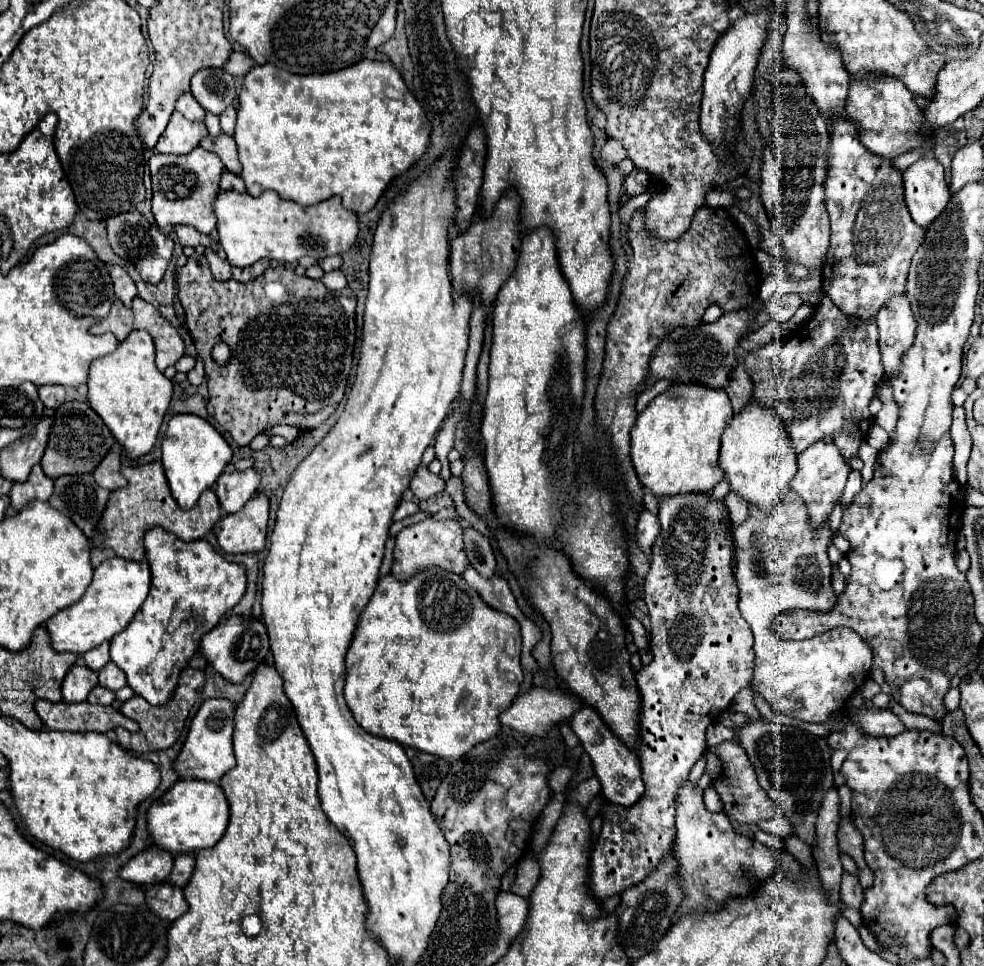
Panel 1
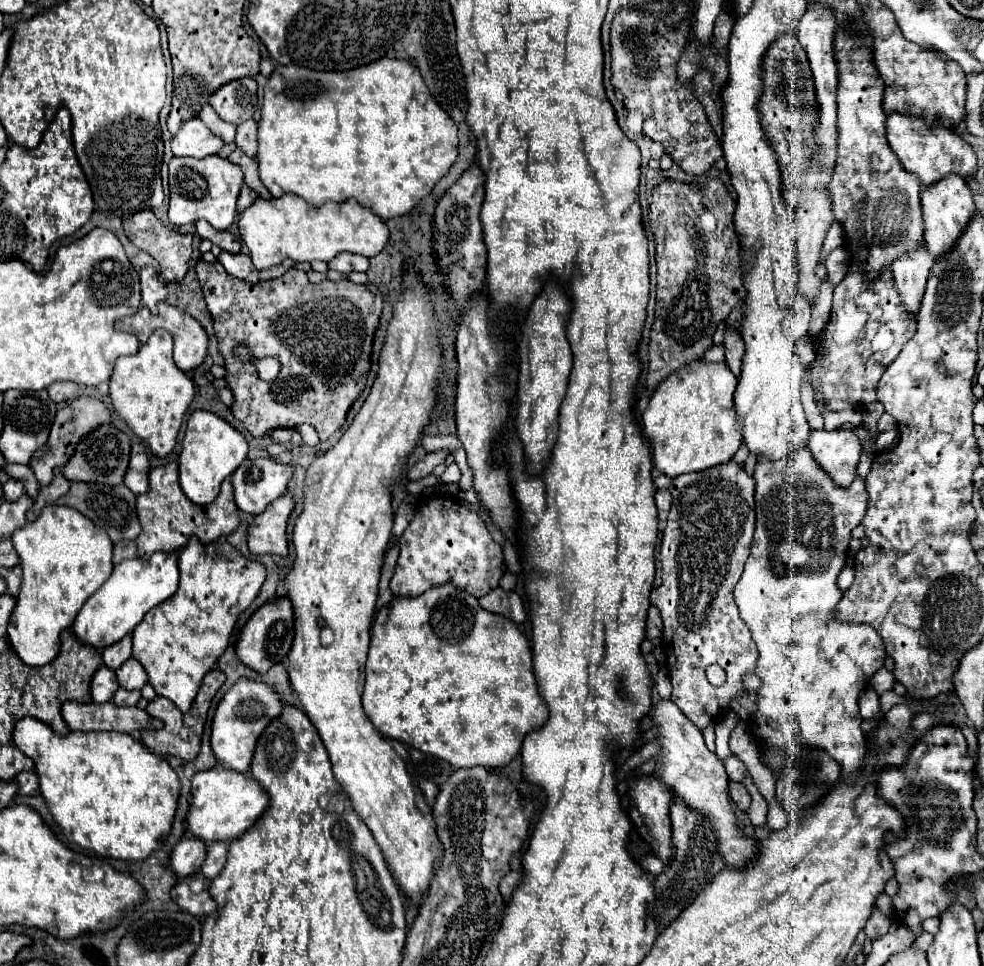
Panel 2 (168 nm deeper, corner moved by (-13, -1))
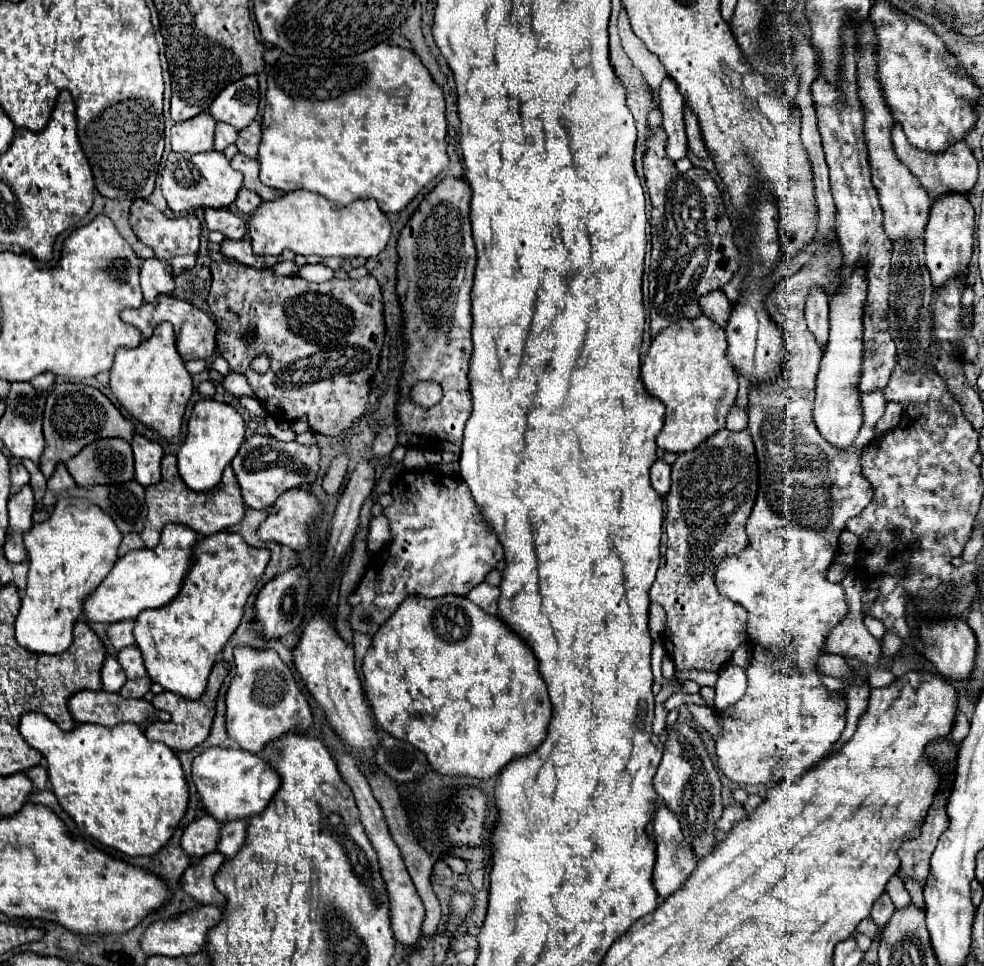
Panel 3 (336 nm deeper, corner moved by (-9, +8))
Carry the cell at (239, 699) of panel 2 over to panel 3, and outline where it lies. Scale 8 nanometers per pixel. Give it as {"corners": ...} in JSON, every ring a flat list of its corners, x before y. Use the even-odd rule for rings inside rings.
{"corners":[[236,646,236,676,226,694,226,728,228,736,240,748,260,754,272,740,294,732,308,732,312,726,312,710,302,692,294,668,284,664,274,650]]}

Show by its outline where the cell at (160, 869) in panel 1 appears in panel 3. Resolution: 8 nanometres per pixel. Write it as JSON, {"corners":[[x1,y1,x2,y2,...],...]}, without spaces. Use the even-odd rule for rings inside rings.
{"corners":[[202,816,202,818,196,818,186,830,184,830,184,836,182,836,182,848,194,856,194,860,210,854,216,850,218,846,218,840,220,840,220,830,222,830,222,824,212,818,212,816]]}

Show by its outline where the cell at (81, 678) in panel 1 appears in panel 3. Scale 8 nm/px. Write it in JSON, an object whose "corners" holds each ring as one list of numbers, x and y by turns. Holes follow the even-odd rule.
{"corners":[[108,656,106,662,104,662,104,668,102,668,102,684,104,684,104,690,118,692,124,686,126,680,128,678,126,678,122,666,118,664,118,660,114,656]]}

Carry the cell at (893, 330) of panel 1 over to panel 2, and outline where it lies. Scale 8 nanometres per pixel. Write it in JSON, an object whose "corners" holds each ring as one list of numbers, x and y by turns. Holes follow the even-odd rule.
{"corners":[[922,249,922,251,914,251,914,255,904,255,902,259,896,259,896,263,892,265,894,285,910,317,916,317,920,309,930,263,934,263,934,259,930,257,928,251]]}

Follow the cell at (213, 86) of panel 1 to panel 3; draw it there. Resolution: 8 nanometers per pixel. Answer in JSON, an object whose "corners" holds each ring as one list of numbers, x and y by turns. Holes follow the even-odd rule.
{"corners":[[246,76,222,90,212,102,210,112,216,122,226,122,236,130,246,128,258,114,258,80,256,76]]}

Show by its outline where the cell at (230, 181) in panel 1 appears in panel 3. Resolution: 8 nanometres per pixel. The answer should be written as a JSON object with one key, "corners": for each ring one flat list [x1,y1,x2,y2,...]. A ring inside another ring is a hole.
{"corners":[[242,188,238,198,236,198,236,206,244,214,252,214,260,204,262,204,262,198,258,198,258,194,254,194,254,192,246,190,246,188]]}

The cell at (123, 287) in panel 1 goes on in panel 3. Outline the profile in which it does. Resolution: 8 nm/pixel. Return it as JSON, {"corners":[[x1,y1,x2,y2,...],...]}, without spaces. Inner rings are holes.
{"corners":[[158,258,144,260,140,268,140,286,146,302,156,302,160,294,172,294,174,278,170,264]]}

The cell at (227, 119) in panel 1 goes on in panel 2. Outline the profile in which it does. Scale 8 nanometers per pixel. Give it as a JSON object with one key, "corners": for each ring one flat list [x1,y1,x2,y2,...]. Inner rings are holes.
{"corners":[[248,119,236,127,236,145,250,157,256,157,256,121]]}

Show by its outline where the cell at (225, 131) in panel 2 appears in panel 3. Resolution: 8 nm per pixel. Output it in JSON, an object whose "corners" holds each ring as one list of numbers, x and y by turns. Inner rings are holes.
{"corners":[[222,122,216,124,216,138,214,138,214,150,222,152,226,146,234,144,238,138,238,130,234,130,232,126,226,126]]}

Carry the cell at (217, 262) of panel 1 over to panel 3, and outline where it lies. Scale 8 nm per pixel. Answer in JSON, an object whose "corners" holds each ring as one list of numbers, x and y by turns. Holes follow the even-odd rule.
{"corners":[[224,240,222,242,222,254,228,256,228,258,234,258,238,260,240,264,246,264,246,266,252,266,252,268,266,268,266,262,264,262,264,256,256,256,252,252,252,244,248,240]]}

